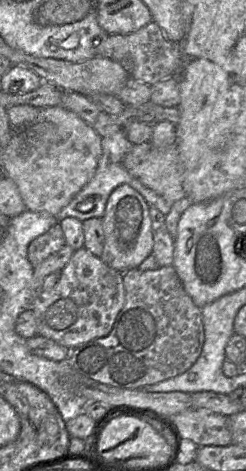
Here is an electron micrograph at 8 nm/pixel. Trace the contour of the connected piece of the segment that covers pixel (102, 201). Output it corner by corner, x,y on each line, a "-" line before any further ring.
123,130
113,133
108,137
102,138
101,145
102,154
94,175
81,189
81,191
71,200
71,202
66,207
64,207
57,216
55,216
58,220
58,223
68,216
77,218
82,222
92,217
102,218
109,195
117,186
121,184
128,184
138,191
148,204
156,206
166,218
166,215
171,210
172,203
167,202
152,189
143,185
138,179
130,175
123,166
123,158
133,146
133,144
126,138

